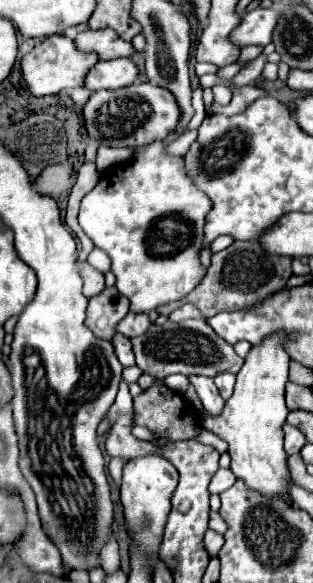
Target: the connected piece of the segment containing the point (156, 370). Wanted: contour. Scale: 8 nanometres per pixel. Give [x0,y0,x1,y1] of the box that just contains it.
[132,320,244,380]

